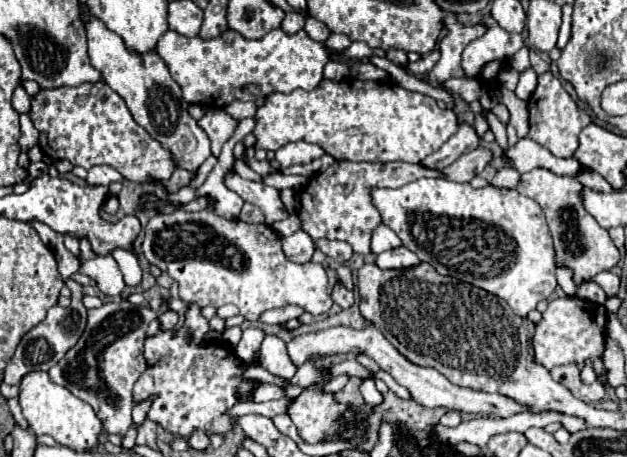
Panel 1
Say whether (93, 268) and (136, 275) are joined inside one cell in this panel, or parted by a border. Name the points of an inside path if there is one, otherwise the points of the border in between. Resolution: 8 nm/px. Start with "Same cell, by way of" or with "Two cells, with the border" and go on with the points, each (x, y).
Two cells, with the border (112, 255), (114, 257), (114, 260), (116, 260), (118, 266), (120, 267), (121, 273), (123, 274), (124, 282), (127, 284), (127, 286)

